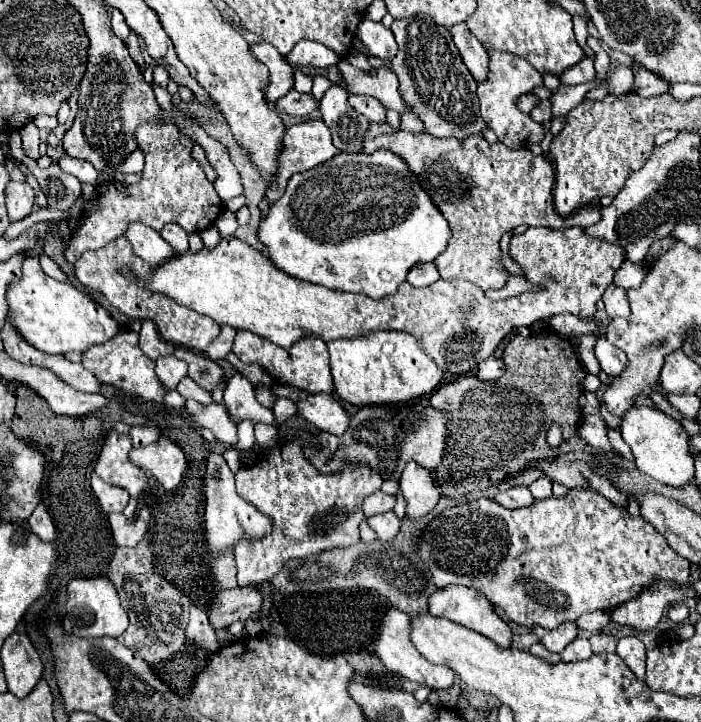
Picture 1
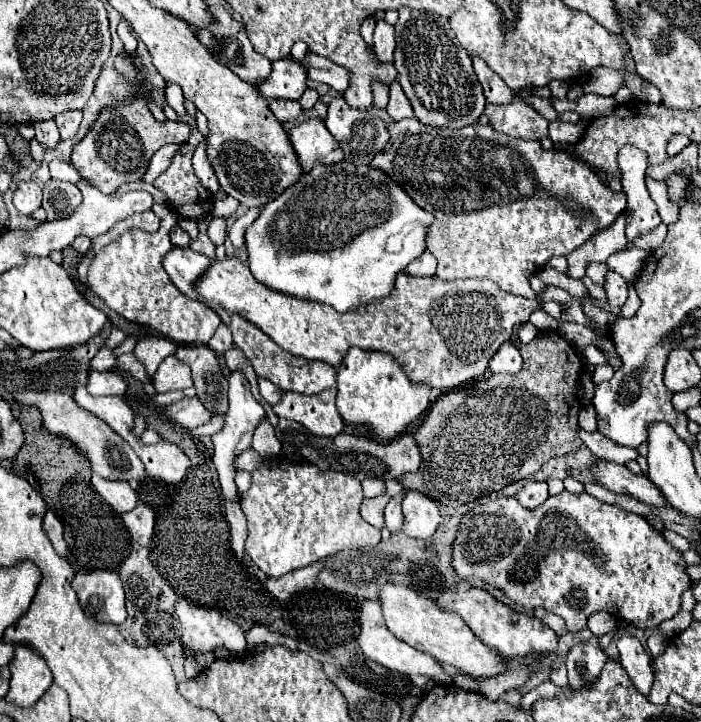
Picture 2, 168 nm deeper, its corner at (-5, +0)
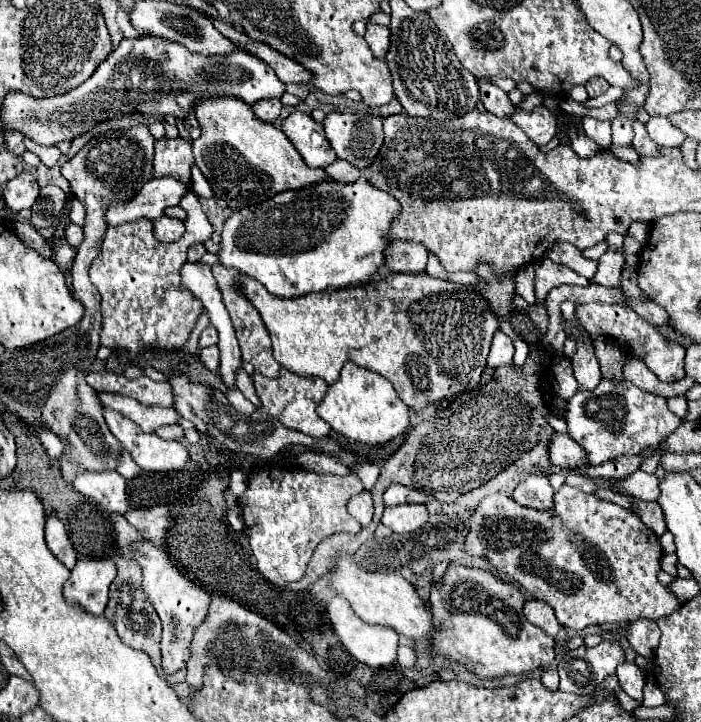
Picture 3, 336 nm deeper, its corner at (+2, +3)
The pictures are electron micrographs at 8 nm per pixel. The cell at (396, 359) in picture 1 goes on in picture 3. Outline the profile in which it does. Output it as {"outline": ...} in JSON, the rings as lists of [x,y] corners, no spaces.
{"outline":[[[350,360],[344,364],[338,382],[328,386],[328,392],[318,406],[318,416],[324,418],[338,434],[368,446],[388,444],[410,426],[410,408],[400,400],[394,386],[386,382],[384,376]]]}

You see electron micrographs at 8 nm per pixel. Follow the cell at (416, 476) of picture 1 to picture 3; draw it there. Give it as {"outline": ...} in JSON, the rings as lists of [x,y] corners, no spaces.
{"outline":[[[424,504],[392,506],[392,508],[386,508],[382,516],[382,524],[398,534],[414,532],[426,522],[428,522],[428,510]]]}

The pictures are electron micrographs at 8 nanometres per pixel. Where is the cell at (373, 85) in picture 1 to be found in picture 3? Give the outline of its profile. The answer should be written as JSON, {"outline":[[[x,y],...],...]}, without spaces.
{"outline":[[[214,18],[214,26],[218,26],[218,30],[222,34],[226,34],[226,38],[230,38],[232,42],[238,42],[238,46],[242,46],[242,50],[264,60],[284,84],[312,84],[314,74],[310,70],[306,70],[302,64],[290,60],[288,56],[280,54],[278,50],[274,50],[262,42],[254,42],[248,34],[236,30],[230,22],[224,22],[222,18]]]}

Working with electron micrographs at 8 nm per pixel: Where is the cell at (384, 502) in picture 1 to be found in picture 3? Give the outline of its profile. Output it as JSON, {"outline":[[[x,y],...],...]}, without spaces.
{"outline":[[[362,492],[358,496],[354,496],[350,502],[348,502],[348,512],[362,524],[362,526],[368,526],[372,522],[372,498],[370,498],[370,492]]]}

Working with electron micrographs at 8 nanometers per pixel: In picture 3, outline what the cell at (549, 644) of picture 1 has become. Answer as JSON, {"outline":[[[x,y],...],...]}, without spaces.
{"outline":[[[528,600],[524,604],[524,614],[526,614],[528,622],[546,630],[546,634],[550,634],[552,638],[562,630],[562,624],[556,620],[554,610],[550,610],[550,606],[542,600]]]}

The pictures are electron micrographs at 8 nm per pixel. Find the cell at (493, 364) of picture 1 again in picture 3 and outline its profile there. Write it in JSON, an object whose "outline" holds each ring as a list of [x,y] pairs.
{"outline":[[[498,330],[498,334],[494,334],[494,342],[492,342],[492,350],[488,354],[488,366],[490,368],[498,368],[498,366],[506,366],[512,364],[514,358],[514,346],[512,340]]]}

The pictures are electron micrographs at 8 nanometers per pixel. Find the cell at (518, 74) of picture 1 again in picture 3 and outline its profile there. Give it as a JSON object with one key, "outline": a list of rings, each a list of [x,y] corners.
{"outline":[[[542,106],[542,110],[522,110],[516,108],[510,116],[510,120],[524,130],[524,134],[536,144],[536,146],[544,146],[552,140],[552,136],[556,134],[556,118],[552,116],[552,112]]]}

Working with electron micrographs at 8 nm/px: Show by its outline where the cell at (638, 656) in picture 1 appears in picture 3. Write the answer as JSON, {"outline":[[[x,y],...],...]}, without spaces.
{"outline":[[[628,662],[620,664],[620,666],[616,668],[616,676],[618,676],[618,680],[620,680],[622,690],[624,690],[630,698],[642,700],[642,690],[644,690],[646,680],[644,680],[642,670],[640,670],[636,664],[628,664]]]}

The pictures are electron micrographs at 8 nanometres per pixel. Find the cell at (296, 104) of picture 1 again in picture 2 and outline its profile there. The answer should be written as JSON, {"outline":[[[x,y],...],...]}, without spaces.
{"outline":[[[271,99],[269,109],[281,123],[283,121],[293,121],[303,113],[301,105],[297,101],[289,101],[289,99]]]}

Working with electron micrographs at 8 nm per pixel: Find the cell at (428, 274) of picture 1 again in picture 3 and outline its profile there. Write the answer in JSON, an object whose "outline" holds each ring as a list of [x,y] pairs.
{"outline":[[[394,240],[390,252],[386,252],[386,268],[390,272],[424,272],[428,262],[428,250],[422,244],[408,240]]]}

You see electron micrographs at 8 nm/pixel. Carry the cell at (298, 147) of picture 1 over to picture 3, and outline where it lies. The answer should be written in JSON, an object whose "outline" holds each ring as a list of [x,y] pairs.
{"outline":[[[302,112],[290,114],[282,124],[282,132],[312,168],[326,168],[336,160],[336,154],[324,136],[324,128],[314,122],[312,116]]]}

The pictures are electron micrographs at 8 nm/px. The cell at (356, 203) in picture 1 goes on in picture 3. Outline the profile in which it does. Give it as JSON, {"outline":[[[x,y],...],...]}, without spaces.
{"outline":[[[326,178],[318,184],[286,190],[276,194],[274,198],[258,204],[236,210],[226,222],[222,230],[222,250],[220,262],[226,268],[234,268],[242,274],[248,274],[262,282],[266,290],[278,298],[298,298],[316,292],[340,290],[348,286],[356,286],[368,282],[378,270],[384,266],[384,252],[390,248],[392,240],[388,234],[392,232],[392,220],[398,218],[402,206],[394,200],[394,196],[378,190],[366,178],[358,178],[352,184],[342,184],[338,180]]]}

